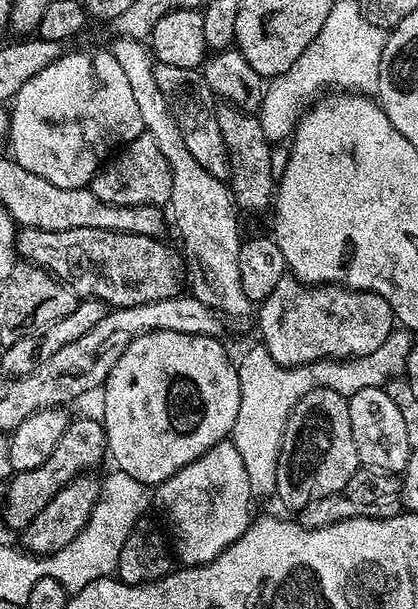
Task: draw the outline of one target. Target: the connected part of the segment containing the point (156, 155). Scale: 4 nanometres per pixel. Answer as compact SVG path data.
M145 132L138 135L133 142L127 143L111 161L101 165L92 178L90 189L94 192L94 196L98 196L100 200L111 206L161 207L172 197L170 164L166 162L166 156L158 148L154 136Z

